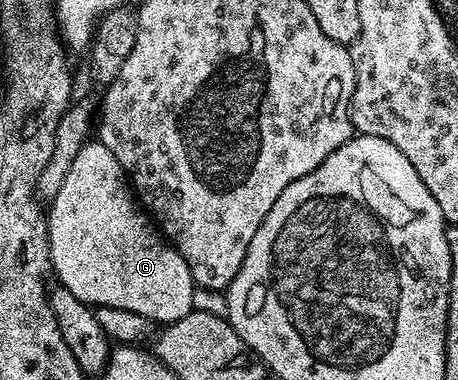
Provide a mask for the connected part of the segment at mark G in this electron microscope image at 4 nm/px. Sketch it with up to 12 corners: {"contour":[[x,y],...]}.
{"contour":[[101,141],[49,202],[53,276],[155,323],[195,308],[188,263]]}

